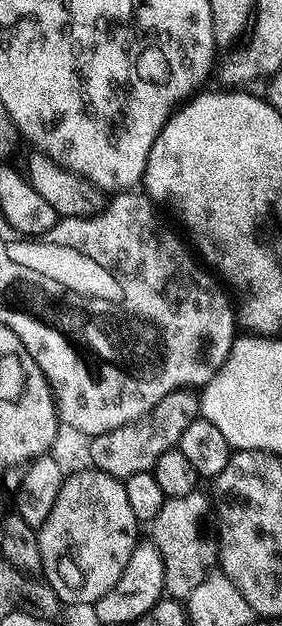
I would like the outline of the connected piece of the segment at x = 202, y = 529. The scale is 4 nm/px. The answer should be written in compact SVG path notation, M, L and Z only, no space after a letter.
M196 489L185 497L173 497L166 500L150 524L150 538L161 553L165 565L164 592L170 598L185 601L205 581L205 577L216 570L219 562L219 541L213 526L213 503L210 498Z

